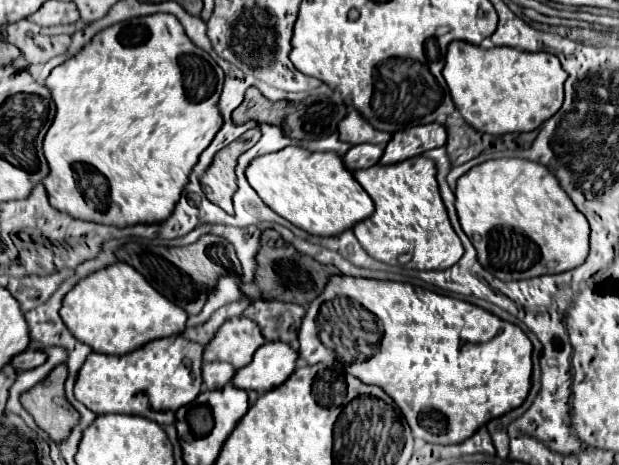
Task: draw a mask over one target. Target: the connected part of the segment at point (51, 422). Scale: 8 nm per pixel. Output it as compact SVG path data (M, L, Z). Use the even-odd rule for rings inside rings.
M65 364L51 370L51 374L21 396L23 408L35 418L51 440L63 442L79 424L79 412L65 398Z

